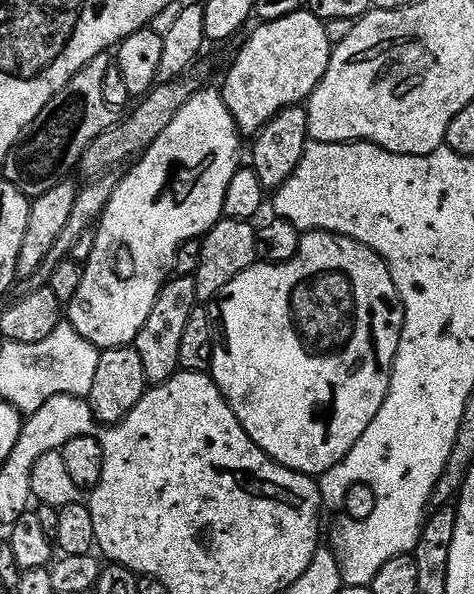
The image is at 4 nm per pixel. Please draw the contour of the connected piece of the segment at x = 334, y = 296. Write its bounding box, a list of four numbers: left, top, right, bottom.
[210,232,404,478]

